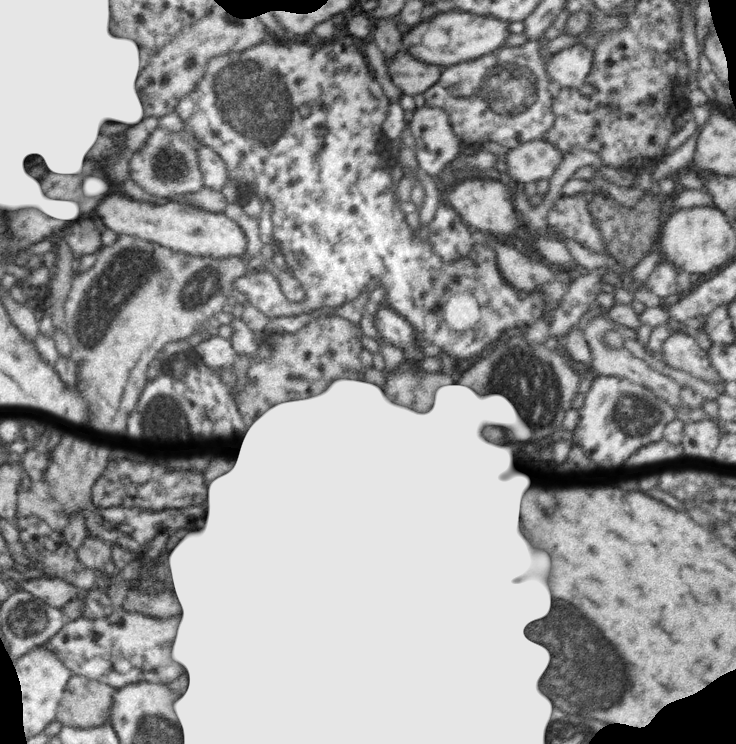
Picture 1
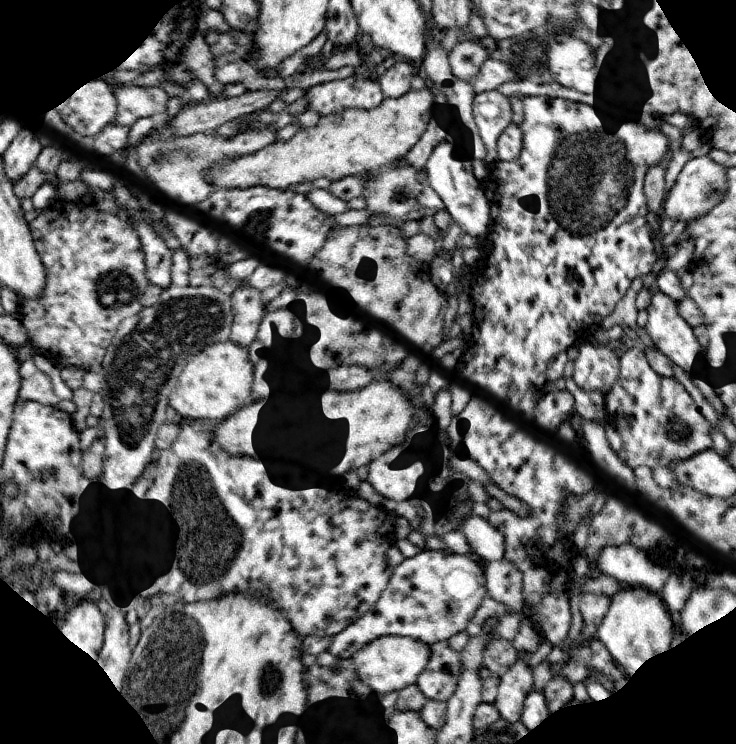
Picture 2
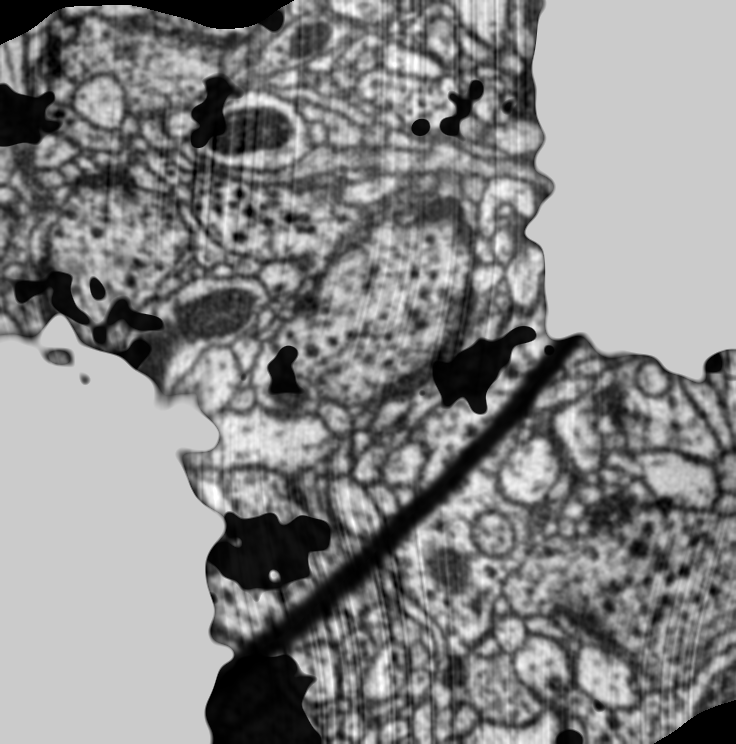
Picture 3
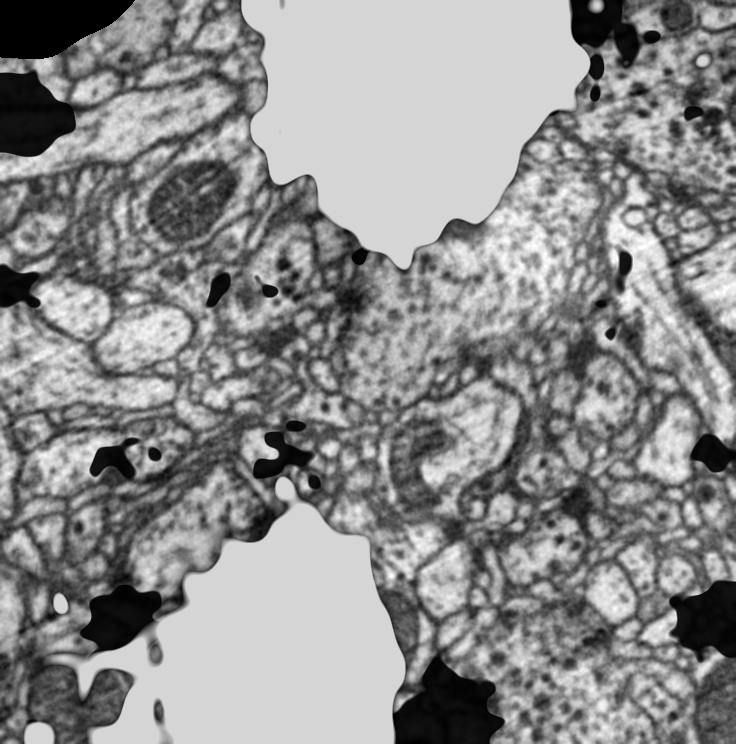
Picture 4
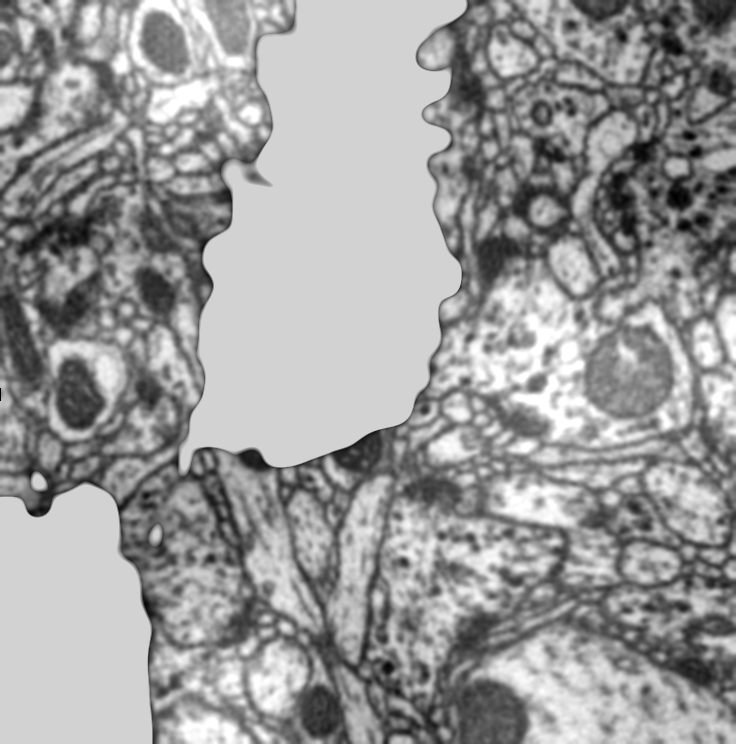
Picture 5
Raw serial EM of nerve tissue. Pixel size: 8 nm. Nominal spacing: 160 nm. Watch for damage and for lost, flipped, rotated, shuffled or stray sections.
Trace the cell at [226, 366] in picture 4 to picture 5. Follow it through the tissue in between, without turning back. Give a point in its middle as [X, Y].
[313, 478]

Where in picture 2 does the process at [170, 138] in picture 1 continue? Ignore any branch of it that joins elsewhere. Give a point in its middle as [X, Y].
[491, 112]

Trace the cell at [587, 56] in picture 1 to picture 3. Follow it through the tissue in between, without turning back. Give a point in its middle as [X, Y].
[674, 479]

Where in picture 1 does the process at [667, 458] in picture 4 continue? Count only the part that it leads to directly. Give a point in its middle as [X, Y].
[448, 38]

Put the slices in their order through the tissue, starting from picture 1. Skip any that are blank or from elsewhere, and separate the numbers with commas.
1, 2, 3, 5, 4

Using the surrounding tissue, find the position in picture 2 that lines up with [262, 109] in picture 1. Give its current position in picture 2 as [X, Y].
[579, 193]

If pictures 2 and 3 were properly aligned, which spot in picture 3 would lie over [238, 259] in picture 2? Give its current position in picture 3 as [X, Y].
[259, 270]

